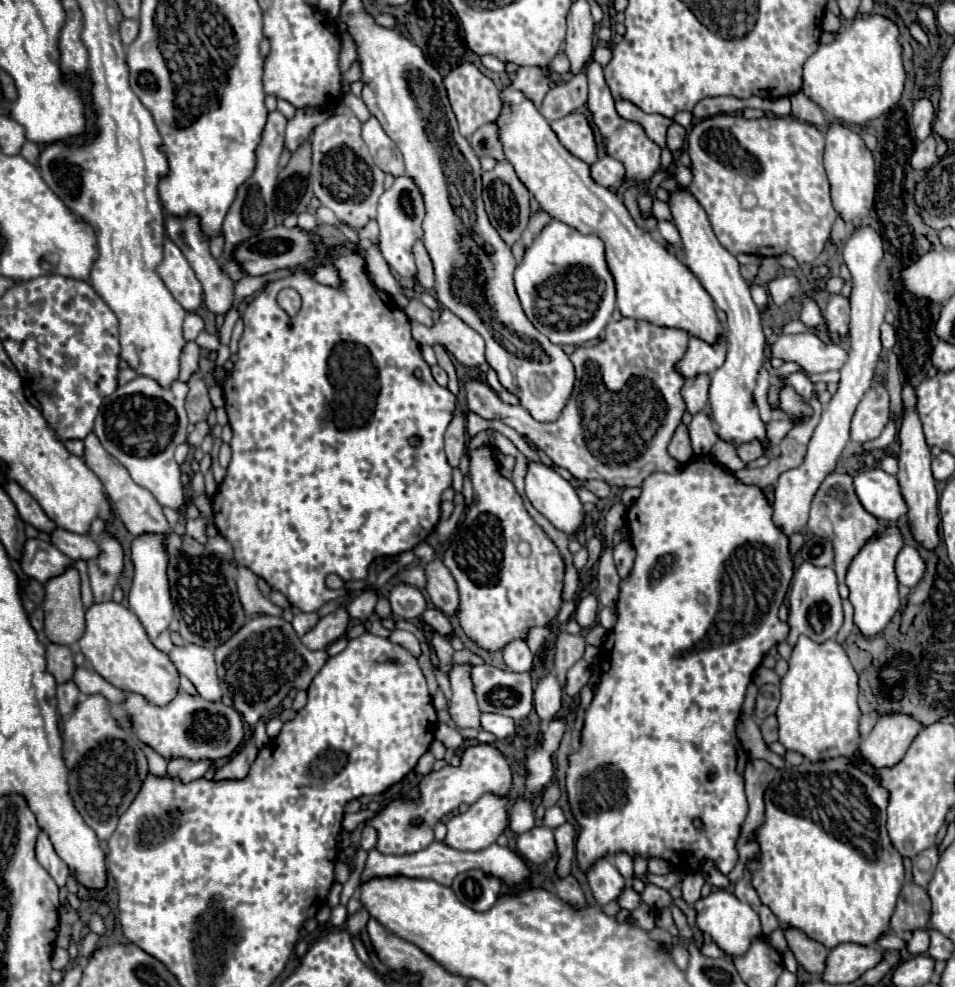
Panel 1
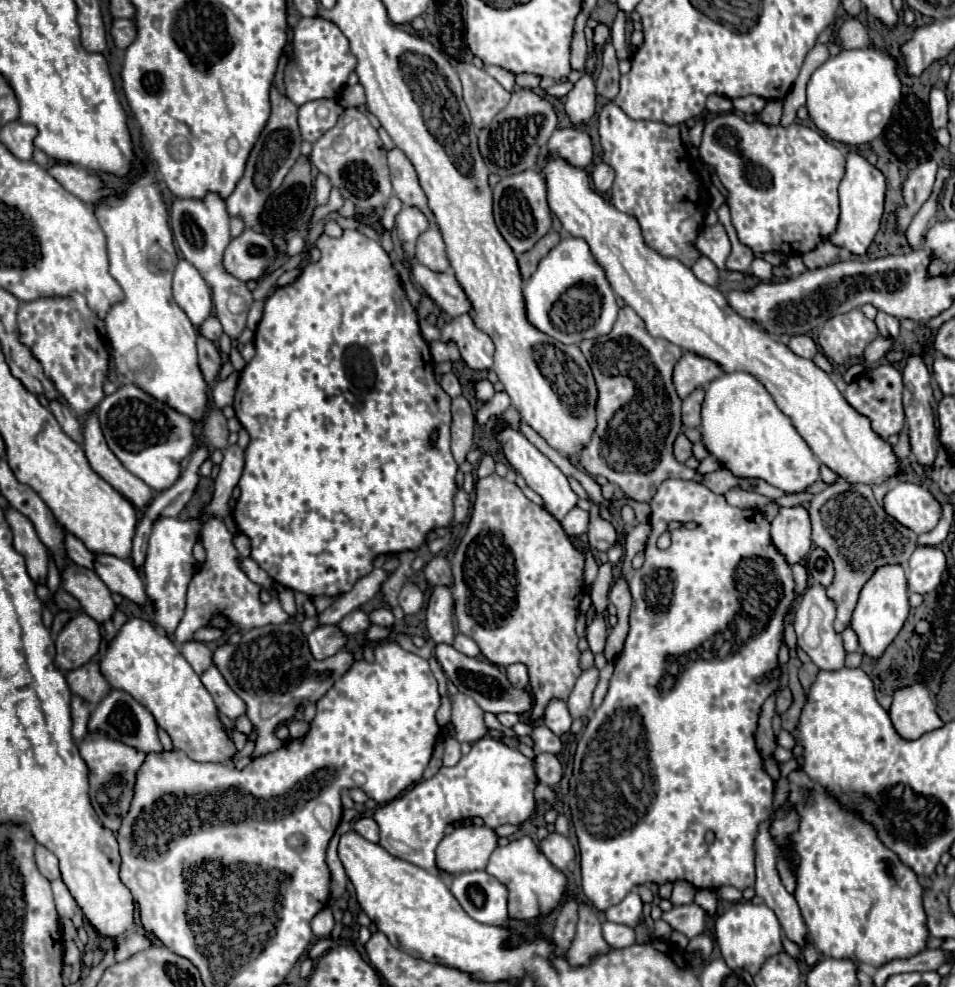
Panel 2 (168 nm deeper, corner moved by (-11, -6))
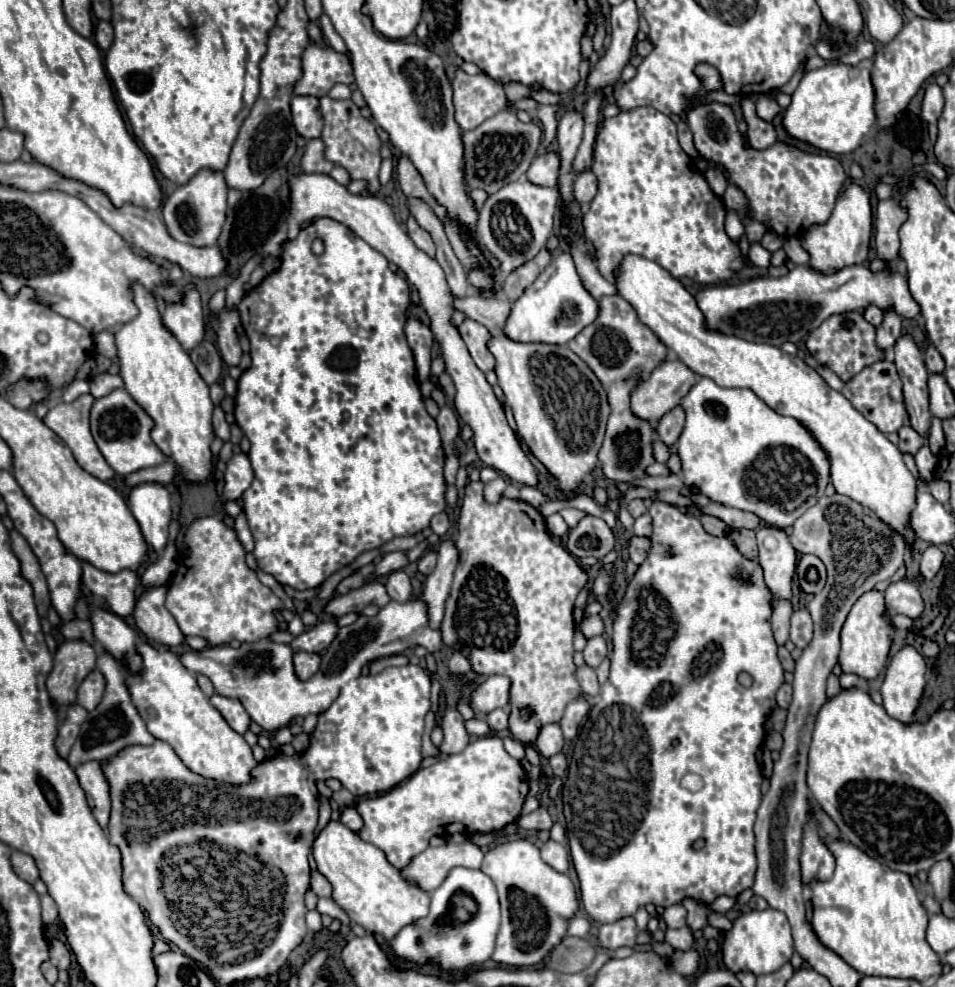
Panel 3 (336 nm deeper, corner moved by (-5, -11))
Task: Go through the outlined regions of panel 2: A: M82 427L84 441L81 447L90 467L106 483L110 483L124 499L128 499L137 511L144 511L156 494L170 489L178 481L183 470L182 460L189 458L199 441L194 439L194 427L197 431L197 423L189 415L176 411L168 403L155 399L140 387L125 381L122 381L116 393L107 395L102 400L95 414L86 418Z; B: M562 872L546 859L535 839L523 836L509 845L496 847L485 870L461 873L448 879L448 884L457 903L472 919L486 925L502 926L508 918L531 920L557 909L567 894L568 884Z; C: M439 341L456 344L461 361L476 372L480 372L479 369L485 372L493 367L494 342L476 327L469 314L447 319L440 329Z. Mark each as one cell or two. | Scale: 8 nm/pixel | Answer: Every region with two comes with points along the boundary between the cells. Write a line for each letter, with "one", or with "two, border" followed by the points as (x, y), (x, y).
A: two, border (96, 414), (101, 433), (109, 450), (156, 493)
B: two, border (484, 870), (495, 876), (508, 891), (506, 908), (509, 917)
C: one

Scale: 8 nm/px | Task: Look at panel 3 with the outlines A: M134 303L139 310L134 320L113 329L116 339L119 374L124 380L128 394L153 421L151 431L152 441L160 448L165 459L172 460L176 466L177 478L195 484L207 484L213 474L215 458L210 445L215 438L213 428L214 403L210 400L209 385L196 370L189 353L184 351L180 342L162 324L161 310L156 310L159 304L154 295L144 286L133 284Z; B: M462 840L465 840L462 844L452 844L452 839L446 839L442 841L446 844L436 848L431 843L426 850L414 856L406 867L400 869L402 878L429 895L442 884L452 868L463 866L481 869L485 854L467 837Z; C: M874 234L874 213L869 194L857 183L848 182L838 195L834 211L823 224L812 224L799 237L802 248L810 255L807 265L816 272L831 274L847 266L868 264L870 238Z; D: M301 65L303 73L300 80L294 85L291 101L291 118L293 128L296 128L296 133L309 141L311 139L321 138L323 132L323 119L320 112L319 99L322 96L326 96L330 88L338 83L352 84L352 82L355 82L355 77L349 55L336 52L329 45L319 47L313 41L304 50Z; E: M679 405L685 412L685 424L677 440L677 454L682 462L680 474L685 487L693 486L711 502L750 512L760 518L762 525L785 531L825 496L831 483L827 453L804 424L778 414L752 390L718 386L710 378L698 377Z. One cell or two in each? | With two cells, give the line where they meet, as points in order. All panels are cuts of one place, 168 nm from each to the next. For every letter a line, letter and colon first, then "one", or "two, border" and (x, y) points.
A: one
B: one
C: one
D: two, border (293, 95), (315, 95), (319, 98)
E: one

